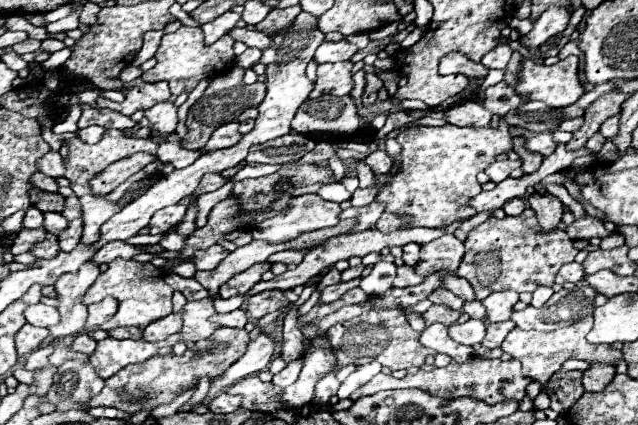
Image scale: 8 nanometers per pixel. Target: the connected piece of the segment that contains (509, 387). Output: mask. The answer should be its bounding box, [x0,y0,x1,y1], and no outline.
[352,356,532,404]

